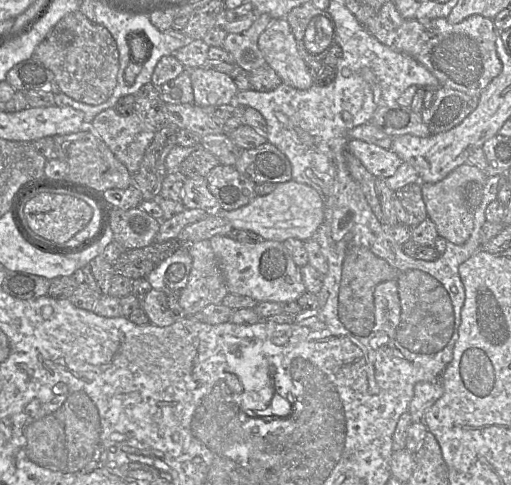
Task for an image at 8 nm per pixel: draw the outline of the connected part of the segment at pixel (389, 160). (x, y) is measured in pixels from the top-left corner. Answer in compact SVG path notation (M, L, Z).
M350 139L347 150L376 178L393 176L402 163L392 150L362 140Z

